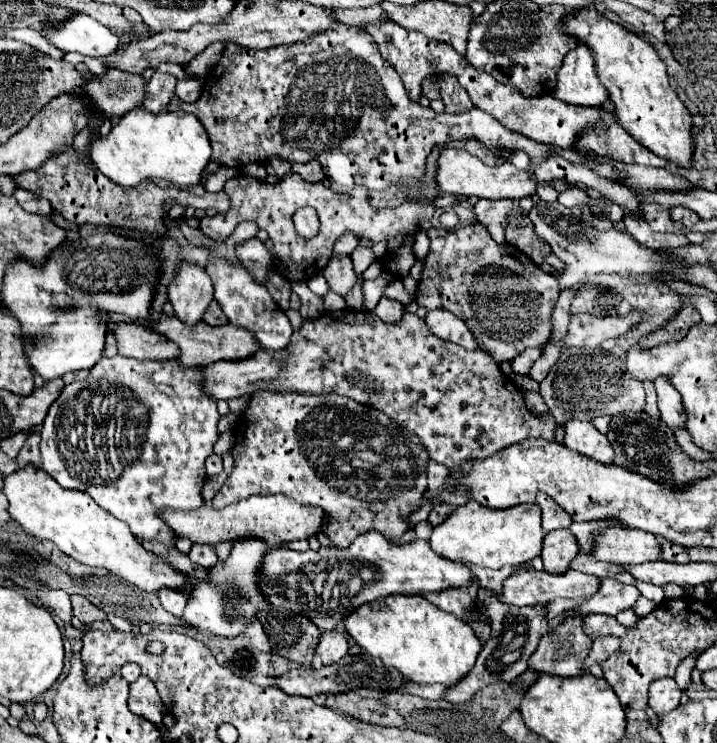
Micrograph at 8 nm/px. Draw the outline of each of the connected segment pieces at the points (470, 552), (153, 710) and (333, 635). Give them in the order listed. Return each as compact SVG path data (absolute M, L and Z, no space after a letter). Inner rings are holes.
M477 501L455 507L455 511L433 529L429 539L433 551L439 557L457 563L473 563L489 569L501 569L505 565L523 565L541 553L541 511L535 503L525 503L509 509L491 509Z
M139 677L135 683L131 683L129 689L129 709L131 713L137 713L139 717L145 717L153 721L157 727L161 727L161 721L165 717L165 705L159 699L159 693L149 677Z
M333 629L333 631L321 633L321 641L317 645L317 655L323 665L337 663L341 657L347 655L347 651L349 651L349 643L341 631Z

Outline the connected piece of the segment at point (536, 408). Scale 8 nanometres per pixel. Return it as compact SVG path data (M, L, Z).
M527 391L524 400L531 413L535 413L539 417L547 413L547 407L545 407L545 403L543 403L543 399L541 399L541 395L537 391Z

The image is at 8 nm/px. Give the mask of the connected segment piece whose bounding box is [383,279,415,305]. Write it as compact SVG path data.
M393 279L387 283L385 291L383 291L383 297L391 297L391 299L397 299L401 301L403 305L409 305L411 301L415 301L415 295L409 293L405 287L403 287L403 281L401 279Z

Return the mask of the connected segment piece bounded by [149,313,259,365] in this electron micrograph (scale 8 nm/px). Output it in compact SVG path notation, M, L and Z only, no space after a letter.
M163 313L159 317L159 321L149 323L149 327L153 331L161 333L163 337L169 337L169 341L173 339L173 343L181 349L181 360L179 360L179 363L183 363L183 365L209 365L209 363L223 361L223 359L225 361L239 361L239 359L251 357L259 349L255 337L249 331L239 329L239 327L235 327L231 323L221 325L221 327L211 327L207 323L183 325L183 321L179 317Z

